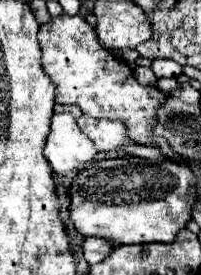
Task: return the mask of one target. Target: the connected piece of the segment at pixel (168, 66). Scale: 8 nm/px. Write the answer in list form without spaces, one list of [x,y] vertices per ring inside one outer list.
[[[155,59],[151,69],[157,77],[179,77],[181,75],[181,65],[175,63],[173,59]]]

